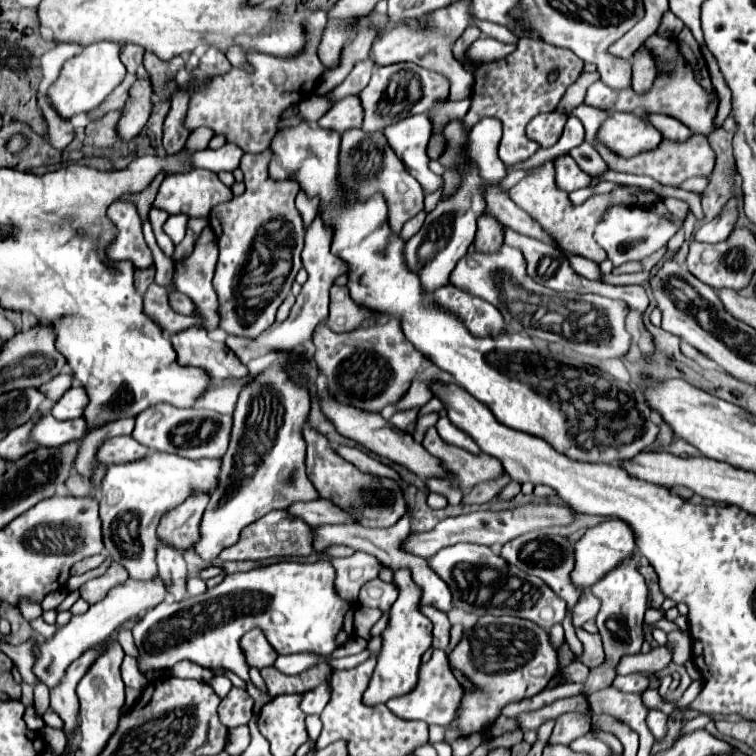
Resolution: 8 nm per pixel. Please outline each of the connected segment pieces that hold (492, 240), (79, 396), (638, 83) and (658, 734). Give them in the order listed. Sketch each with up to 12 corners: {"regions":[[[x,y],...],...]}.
{"regions":[[[491,215],[479,217],[475,249],[497,251],[503,229]],[[73,385],[51,409],[53,417],[77,419],[87,405],[85,389]],[[645,45],[631,59],[633,89],[639,95],[651,91],[657,77],[655,61]],[[649,709],[647,727],[657,743],[667,737],[669,717]]]}

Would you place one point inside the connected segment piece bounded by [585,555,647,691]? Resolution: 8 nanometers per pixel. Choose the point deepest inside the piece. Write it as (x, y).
(623, 593)

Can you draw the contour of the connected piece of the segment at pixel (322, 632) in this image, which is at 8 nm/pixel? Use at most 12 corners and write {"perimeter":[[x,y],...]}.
{"perimeter":[[275,563],[161,603],[141,673],[189,659],[249,679],[241,637],[329,655],[355,609],[335,569]]}

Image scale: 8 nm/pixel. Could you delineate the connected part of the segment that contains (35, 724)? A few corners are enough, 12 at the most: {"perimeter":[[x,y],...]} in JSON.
{"perimeter":[[33,707],[25,711],[25,723],[31,731],[45,727],[43,719],[35,715]]}

